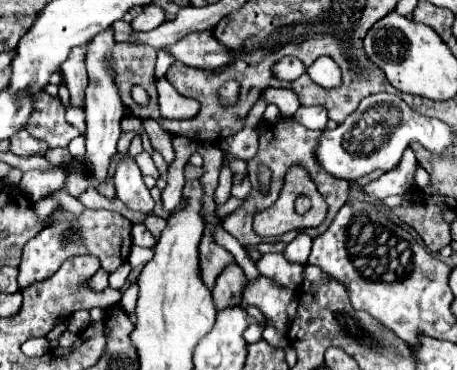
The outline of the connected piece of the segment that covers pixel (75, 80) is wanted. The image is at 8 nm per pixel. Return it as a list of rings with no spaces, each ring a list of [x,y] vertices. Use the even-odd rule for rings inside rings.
[[[76,47],[70,51],[70,57],[62,63],[62,75],[70,91],[70,103],[80,109],[84,109],[84,89],[88,85],[84,53],[86,53],[86,47]]]

